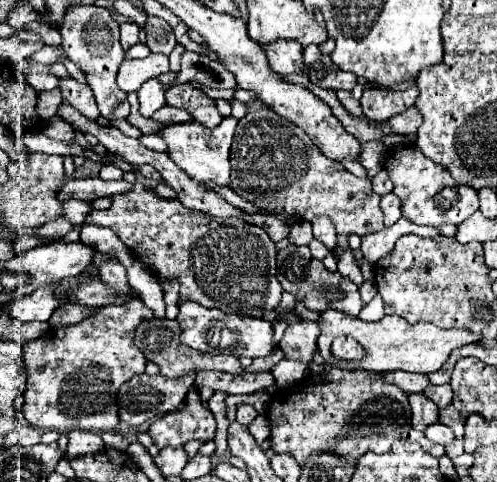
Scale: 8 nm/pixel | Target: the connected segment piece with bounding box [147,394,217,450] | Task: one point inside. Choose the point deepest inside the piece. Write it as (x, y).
(192, 422)

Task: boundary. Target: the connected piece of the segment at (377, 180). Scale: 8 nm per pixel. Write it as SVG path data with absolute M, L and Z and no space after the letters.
M385 168L379 170L379 174L373 176L371 182L373 182L373 192L377 192L377 194L387 194L393 190L393 184L389 180L389 172L385 172Z

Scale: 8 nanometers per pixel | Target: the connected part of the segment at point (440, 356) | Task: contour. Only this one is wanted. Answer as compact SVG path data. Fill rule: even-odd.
M331 308L319 312L317 324L321 328L321 334L317 340L317 350L323 356L325 364L335 364L335 366L349 368L349 370L371 370L371 372L407 370L407 372L431 374L445 364L451 350L465 346L465 344L473 344L481 338L479 334L471 334L469 330L441 330L441 328L437 328L433 324L425 324L425 322L409 324L401 316L383 316L377 322L365 322L359 318L349 318L343 312L337 312ZM337 336L353 336L363 346L365 356L361 360L351 360L351 362L329 358L331 356L331 342Z

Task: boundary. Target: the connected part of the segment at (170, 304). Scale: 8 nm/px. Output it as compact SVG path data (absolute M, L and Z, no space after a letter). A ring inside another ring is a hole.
M175 280L161 282L165 290L166 318L175 320L177 318L177 298L179 298L179 286Z

